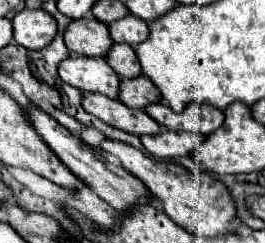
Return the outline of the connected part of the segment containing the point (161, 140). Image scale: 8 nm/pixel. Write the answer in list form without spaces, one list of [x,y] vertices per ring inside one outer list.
[[[162,131],[162,135],[144,135],[140,137],[142,145],[154,157],[186,157],[196,151],[204,141],[204,135],[188,131]]]

